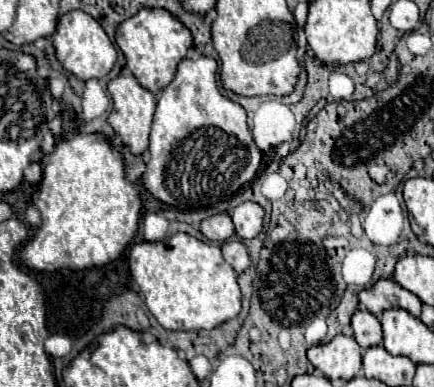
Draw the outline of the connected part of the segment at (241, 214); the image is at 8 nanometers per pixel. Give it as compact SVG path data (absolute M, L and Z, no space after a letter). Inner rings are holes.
M243 202L231 212L231 218L235 224L235 234L243 240L251 240L263 228L265 210L255 202Z

